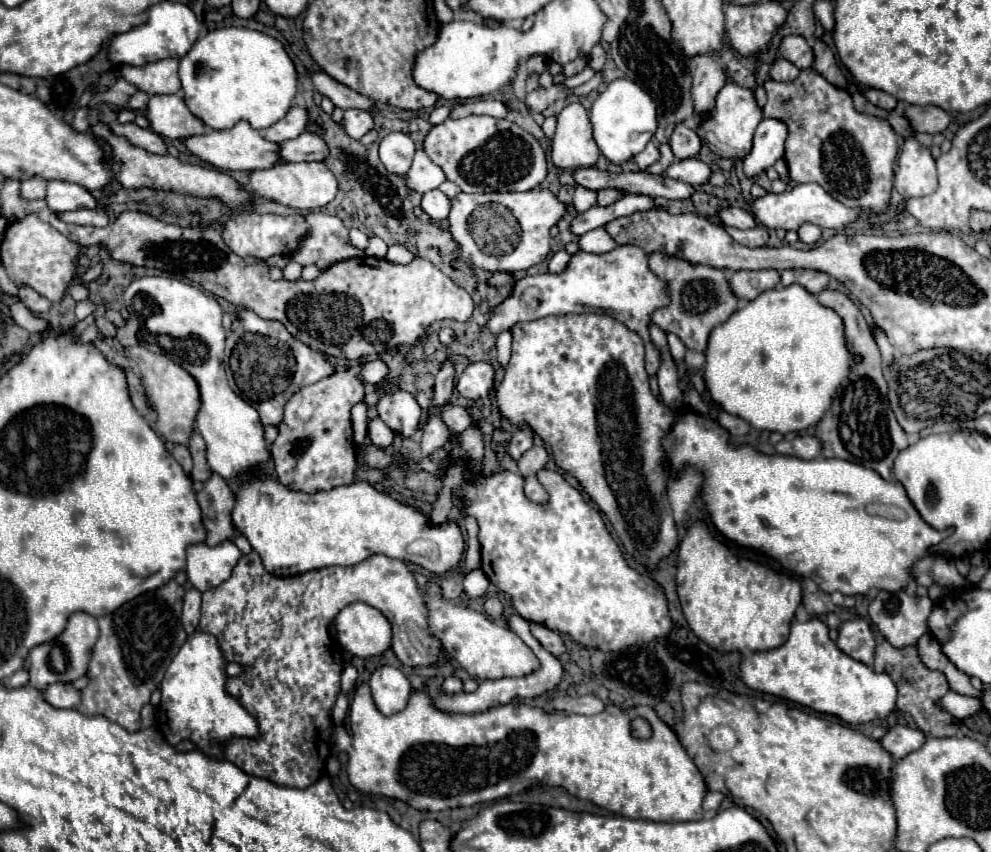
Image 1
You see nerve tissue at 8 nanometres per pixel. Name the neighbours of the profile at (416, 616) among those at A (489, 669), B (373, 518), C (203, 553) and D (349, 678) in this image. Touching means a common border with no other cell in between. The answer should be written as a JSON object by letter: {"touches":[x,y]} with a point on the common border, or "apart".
{"A":{"touches":[428,623]},"B":{"touches":[327,566]},"C":{"touches":[226,579]},"D":{"touches":[340,676]}}

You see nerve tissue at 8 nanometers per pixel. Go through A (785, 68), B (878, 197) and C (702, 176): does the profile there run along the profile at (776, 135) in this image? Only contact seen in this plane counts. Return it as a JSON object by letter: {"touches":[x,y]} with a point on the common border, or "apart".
{"A":"apart","B":{"touches":[787,130]},"C":"apart"}

